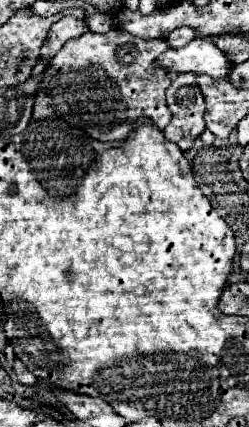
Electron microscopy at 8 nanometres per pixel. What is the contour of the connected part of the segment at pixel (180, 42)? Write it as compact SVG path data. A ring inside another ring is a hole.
M178 27L178 29L174 29L174 31L166 37L166 41L168 41L170 47L184 47L184 45L188 45L194 37L196 37L196 33L194 33L192 29L188 29L188 27Z

